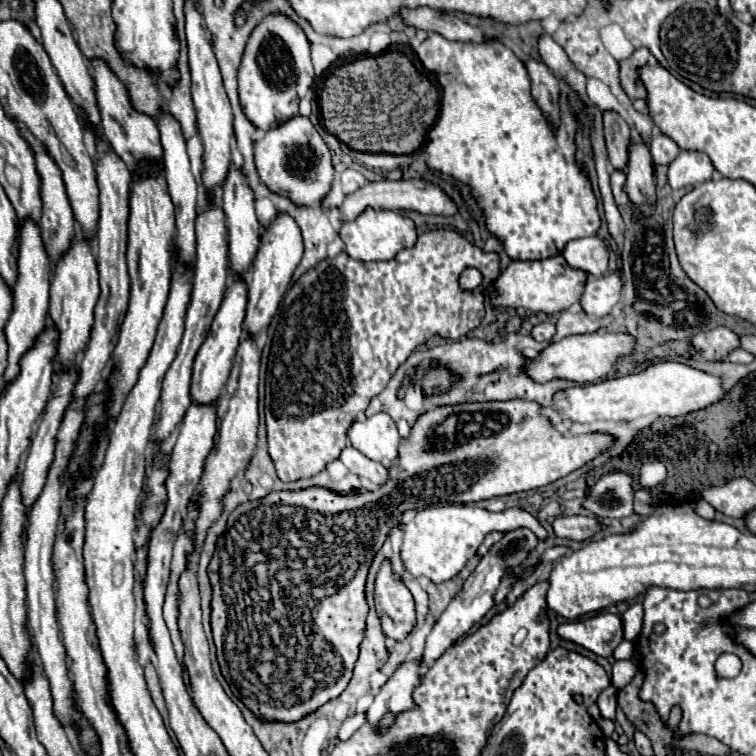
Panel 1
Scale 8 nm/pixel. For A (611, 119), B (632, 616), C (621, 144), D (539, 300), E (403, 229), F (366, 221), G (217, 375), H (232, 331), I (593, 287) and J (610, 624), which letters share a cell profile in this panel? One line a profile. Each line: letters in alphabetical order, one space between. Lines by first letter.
A C
B
D
E F
G H
I
J

